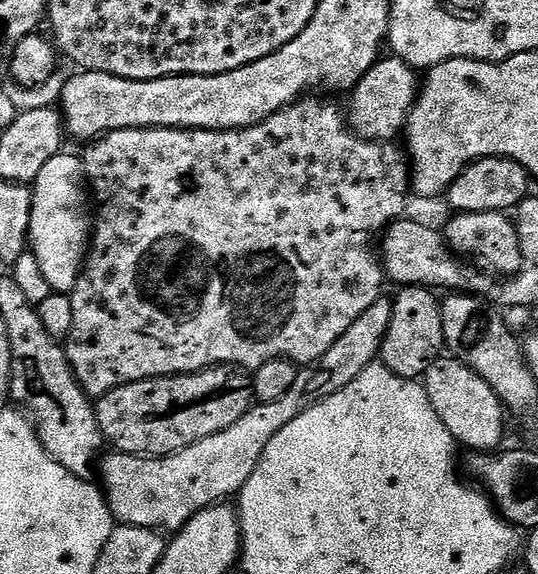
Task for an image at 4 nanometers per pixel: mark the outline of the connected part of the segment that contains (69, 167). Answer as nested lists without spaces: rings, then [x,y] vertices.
[[[68,153],[51,157],[47,165],[39,173],[37,182],[32,184],[33,208],[31,209],[31,225],[29,226],[29,242],[31,253],[39,261],[39,269],[47,277],[47,285],[51,285],[54,293],[71,293],[81,276],[81,269],[85,265],[91,246],[91,236],[95,226],[94,216],[91,214],[91,191],[85,178],[85,165]]]

